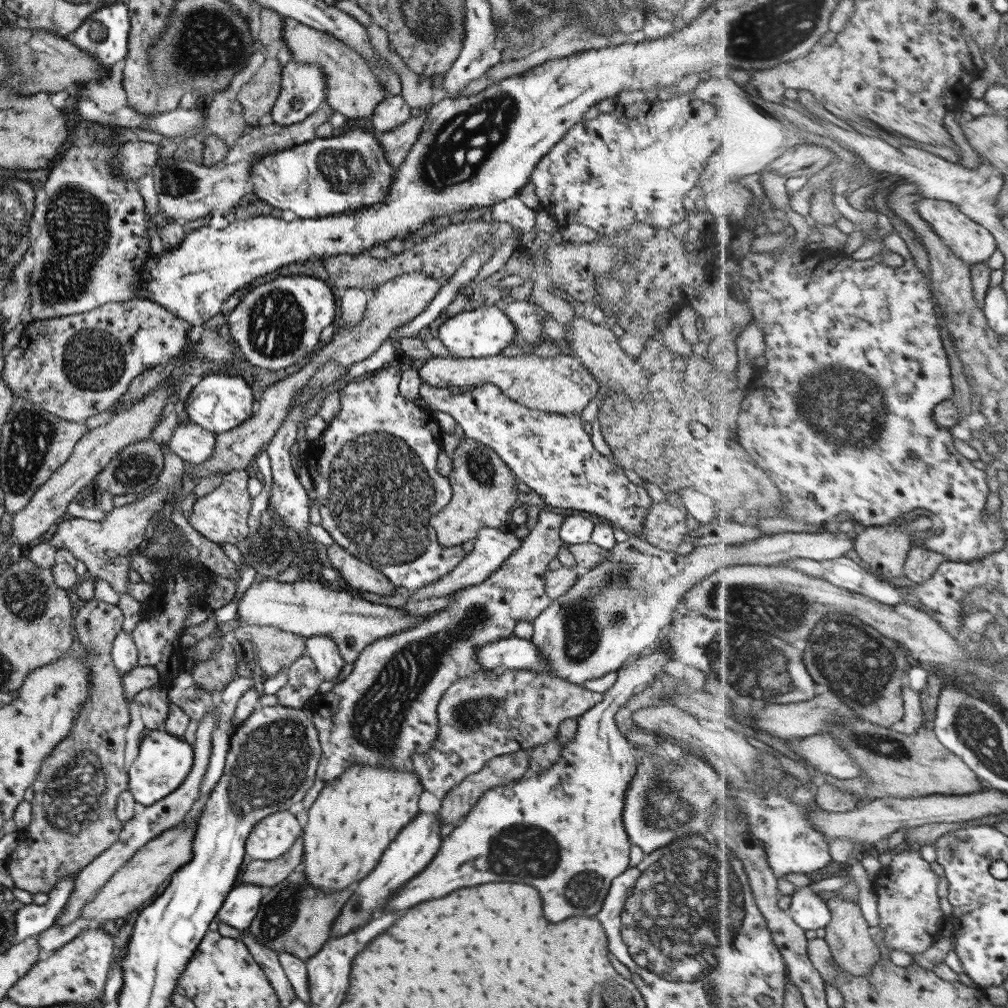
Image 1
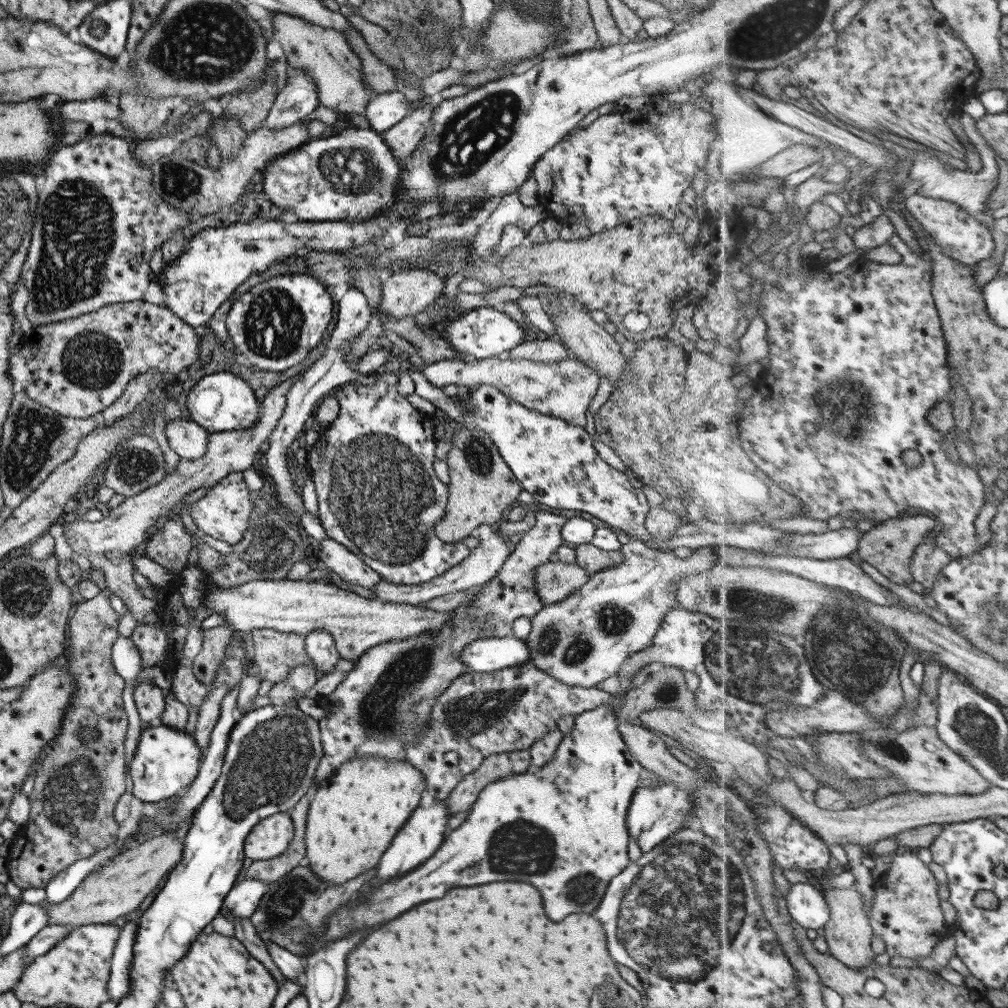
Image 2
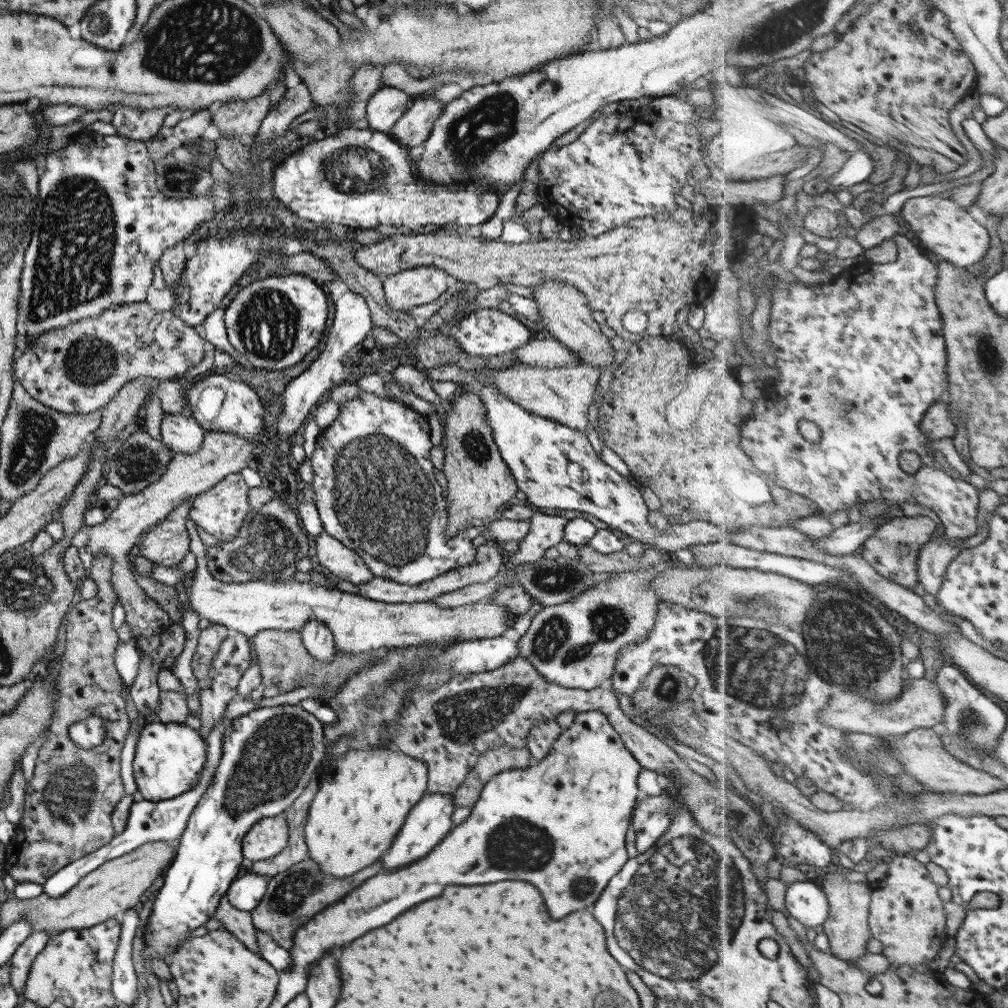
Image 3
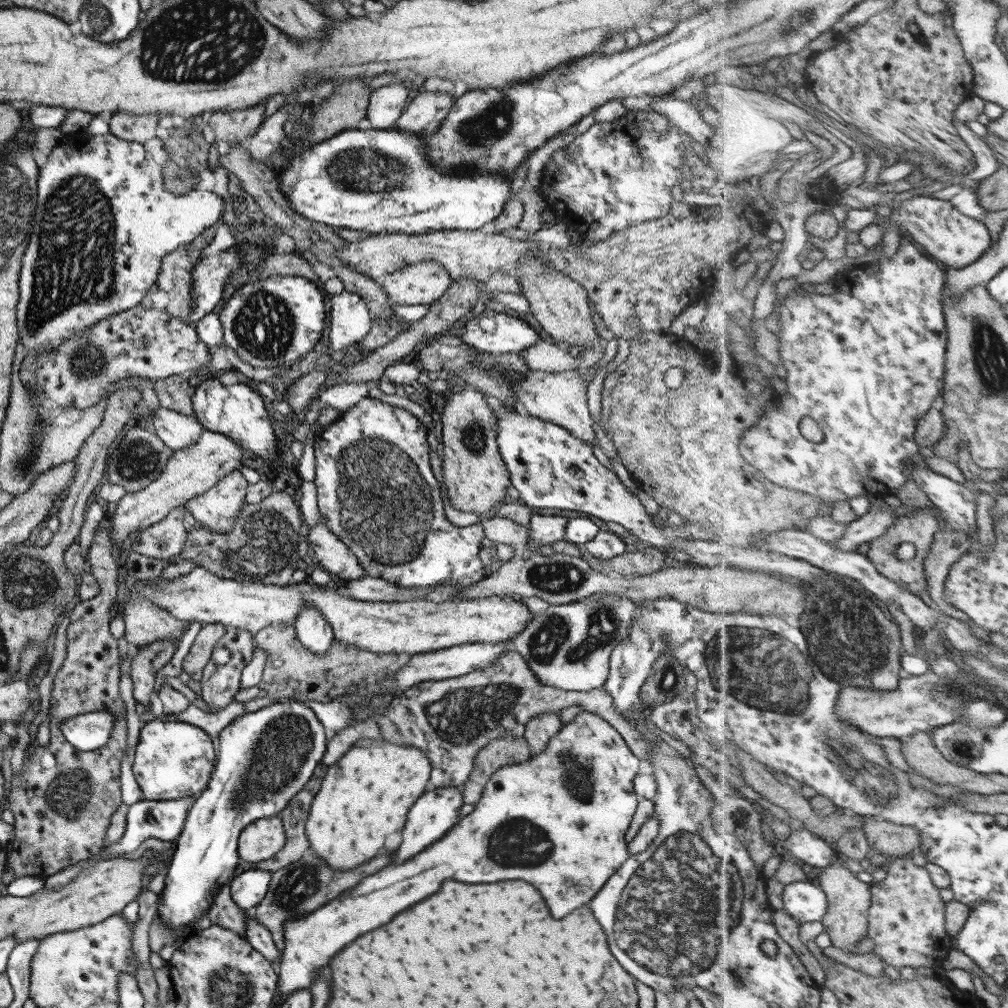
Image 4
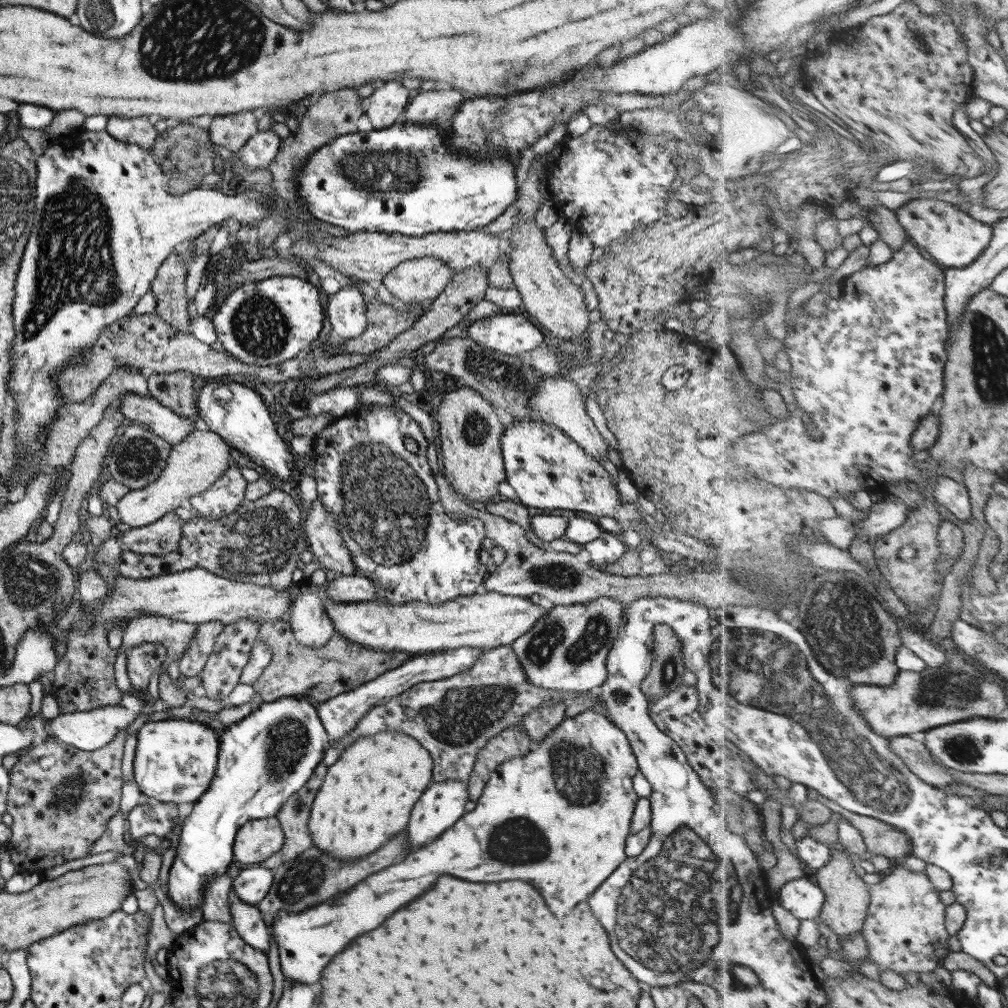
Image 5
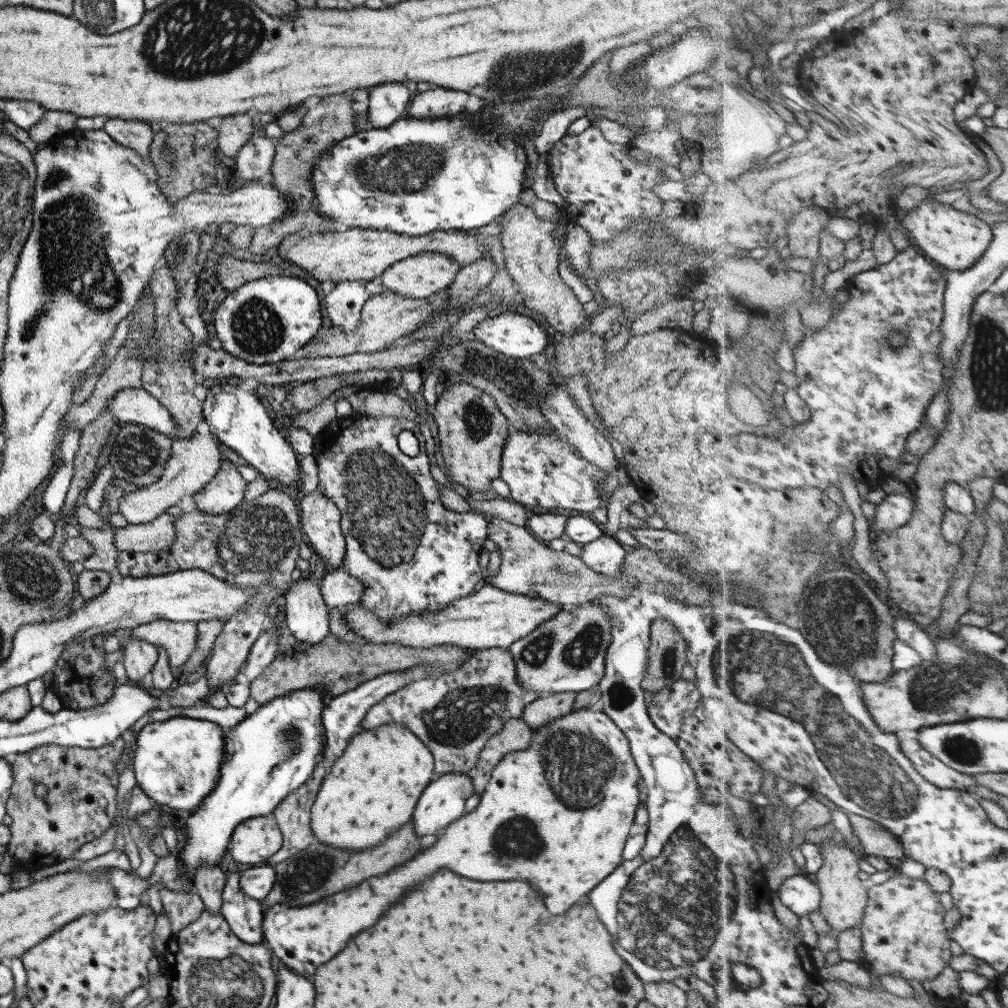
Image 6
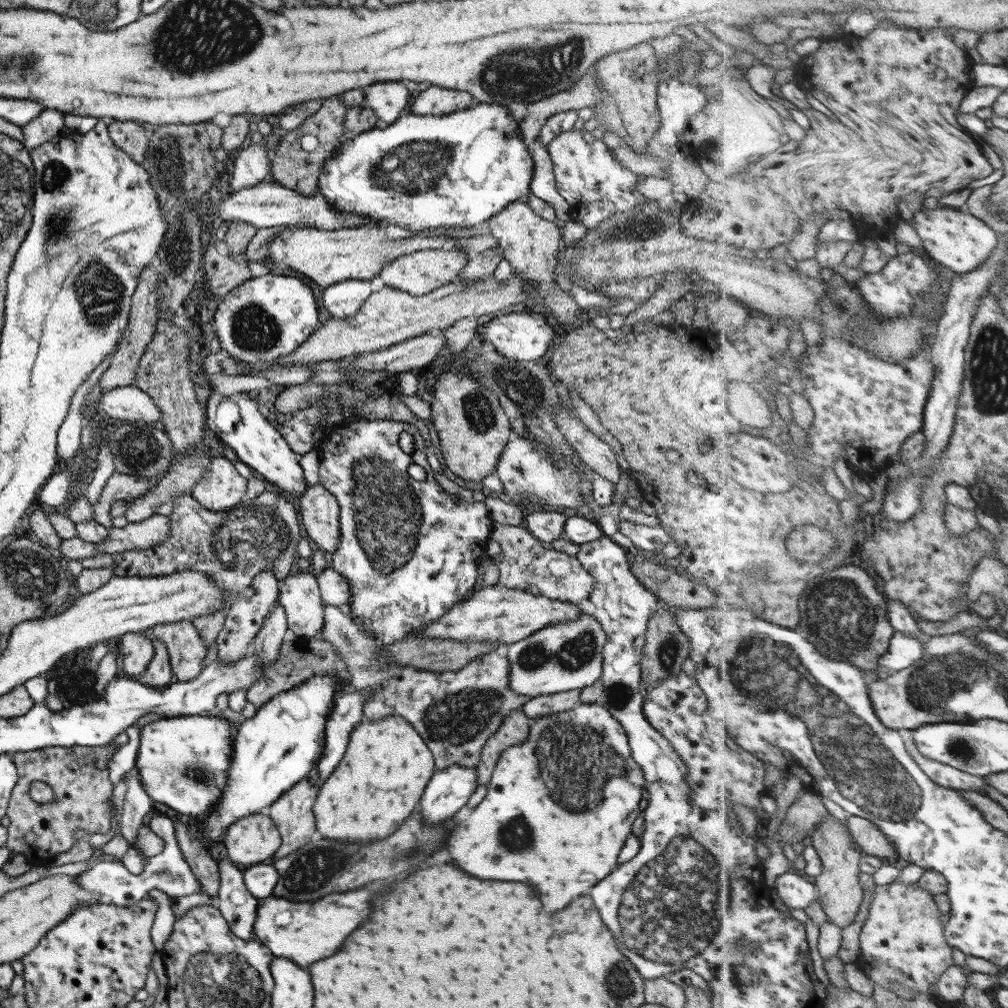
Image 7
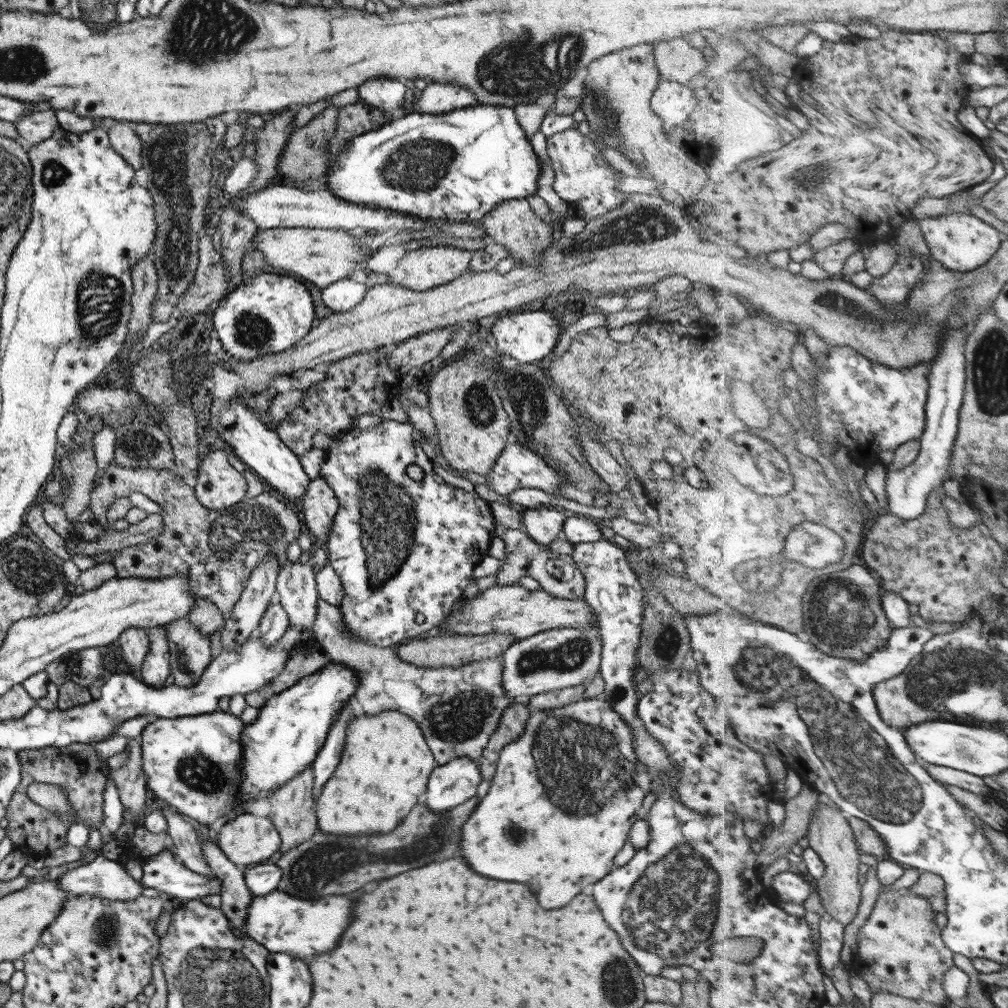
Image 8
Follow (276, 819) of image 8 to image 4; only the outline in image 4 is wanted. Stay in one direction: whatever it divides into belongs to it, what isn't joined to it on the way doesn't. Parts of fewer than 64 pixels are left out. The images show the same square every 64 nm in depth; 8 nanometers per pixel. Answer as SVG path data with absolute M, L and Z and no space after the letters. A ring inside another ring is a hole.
M320 763L314 769L313 775L304 788L288 802L286 808L279 814L278 817L282 819L287 836L286 844L272 858L257 862L256 869L273 873L288 866L288 863L300 860L309 851L311 844L306 834L305 824L310 815L313 798L321 787L327 767L324 763Z

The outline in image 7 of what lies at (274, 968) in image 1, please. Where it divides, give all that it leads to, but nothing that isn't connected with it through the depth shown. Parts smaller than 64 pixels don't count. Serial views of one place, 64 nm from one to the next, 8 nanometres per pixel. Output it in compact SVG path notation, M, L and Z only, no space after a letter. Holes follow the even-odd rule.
M173 822L175 837L185 861L201 884L201 892L217 898L220 888L220 873L216 861L205 851L203 844L190 832L191 825Z

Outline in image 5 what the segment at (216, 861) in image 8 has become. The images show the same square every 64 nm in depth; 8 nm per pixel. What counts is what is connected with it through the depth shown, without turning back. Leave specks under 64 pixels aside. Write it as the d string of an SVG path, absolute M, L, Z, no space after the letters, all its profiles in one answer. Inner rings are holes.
M232 886L228 893L228 900L234 930L246 944L258 950L263 950L264 954L268 955L270 928L265 923L258 904L251 905L242 902Z

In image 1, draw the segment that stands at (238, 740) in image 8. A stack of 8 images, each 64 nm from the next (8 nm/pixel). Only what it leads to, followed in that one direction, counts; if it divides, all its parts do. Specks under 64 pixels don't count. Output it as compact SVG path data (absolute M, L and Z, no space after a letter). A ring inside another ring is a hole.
M152 730L140 742L140 753L128 771L129 791L136 802L152 806L172 794L191 773L195 761L193 747L168 731Z

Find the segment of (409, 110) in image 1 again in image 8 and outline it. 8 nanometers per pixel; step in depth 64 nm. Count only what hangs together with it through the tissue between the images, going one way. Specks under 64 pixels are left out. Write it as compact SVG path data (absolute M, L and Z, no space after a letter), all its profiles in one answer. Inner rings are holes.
M376 77L360 84L357 89L360 100L382 109L391 120L409 109L410 91L398 79Z

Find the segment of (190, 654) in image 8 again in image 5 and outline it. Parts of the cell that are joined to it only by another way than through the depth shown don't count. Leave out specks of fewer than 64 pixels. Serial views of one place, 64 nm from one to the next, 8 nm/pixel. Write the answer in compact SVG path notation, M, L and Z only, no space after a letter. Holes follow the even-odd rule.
M141 614L124 623L123 639L117 652L142 643L157 643L164 646L170 661L178 660L189 649L197 631L194 623L177 621L157 614Z

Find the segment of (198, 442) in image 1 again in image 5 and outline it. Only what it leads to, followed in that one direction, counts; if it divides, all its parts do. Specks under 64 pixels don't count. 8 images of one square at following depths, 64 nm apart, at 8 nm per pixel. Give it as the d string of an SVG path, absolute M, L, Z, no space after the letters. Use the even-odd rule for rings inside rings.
M126 393L121 398L119 409L126 419L149 428L171 446L196 430L194 420L180 416L154 397L145 397L143 394Z

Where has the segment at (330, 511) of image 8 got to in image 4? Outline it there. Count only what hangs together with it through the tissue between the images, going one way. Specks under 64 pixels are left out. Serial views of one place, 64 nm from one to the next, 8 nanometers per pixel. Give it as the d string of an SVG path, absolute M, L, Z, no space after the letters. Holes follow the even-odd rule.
M320 514L316 524L309 529L307 539L312 544L318 566L328 571L334 579L366 576L357 556L328 528L324 515Z

